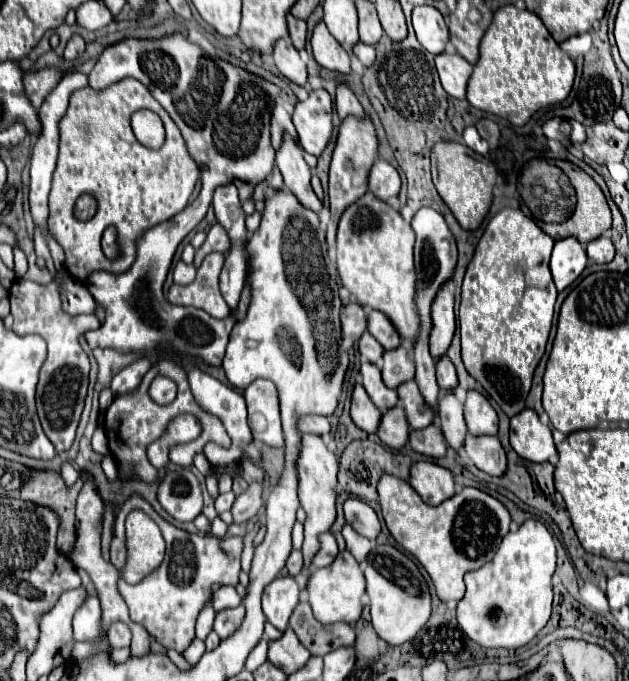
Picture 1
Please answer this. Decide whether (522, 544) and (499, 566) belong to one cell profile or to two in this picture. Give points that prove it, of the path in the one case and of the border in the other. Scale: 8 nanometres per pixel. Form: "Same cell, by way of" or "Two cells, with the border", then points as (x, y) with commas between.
Same cell, by way of (505, 552)

